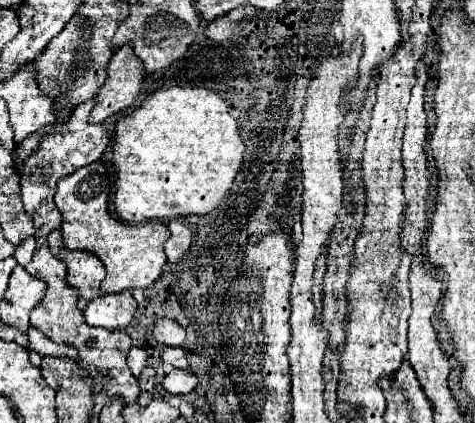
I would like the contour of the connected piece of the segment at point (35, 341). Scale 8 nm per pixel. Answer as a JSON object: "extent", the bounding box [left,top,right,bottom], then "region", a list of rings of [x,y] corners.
{"extent":[25,328,77,358],"region":[[[29,328],[27,330],[27,338],[29,344],[25,346],[29,352],[37,352],[39,356],[67,356],[67,358],[77,358],[77,348],[73,344],[55,344],[49,338],[45,338],[37,328]]]}

